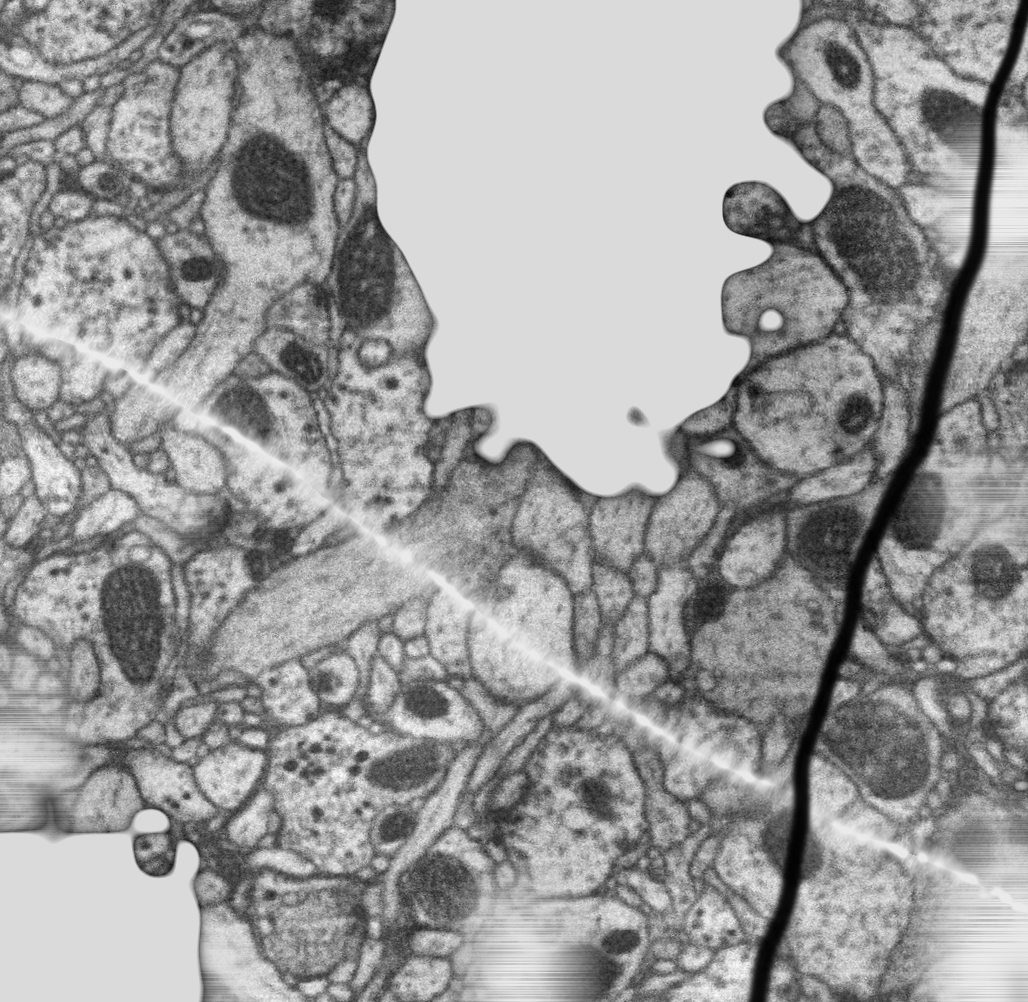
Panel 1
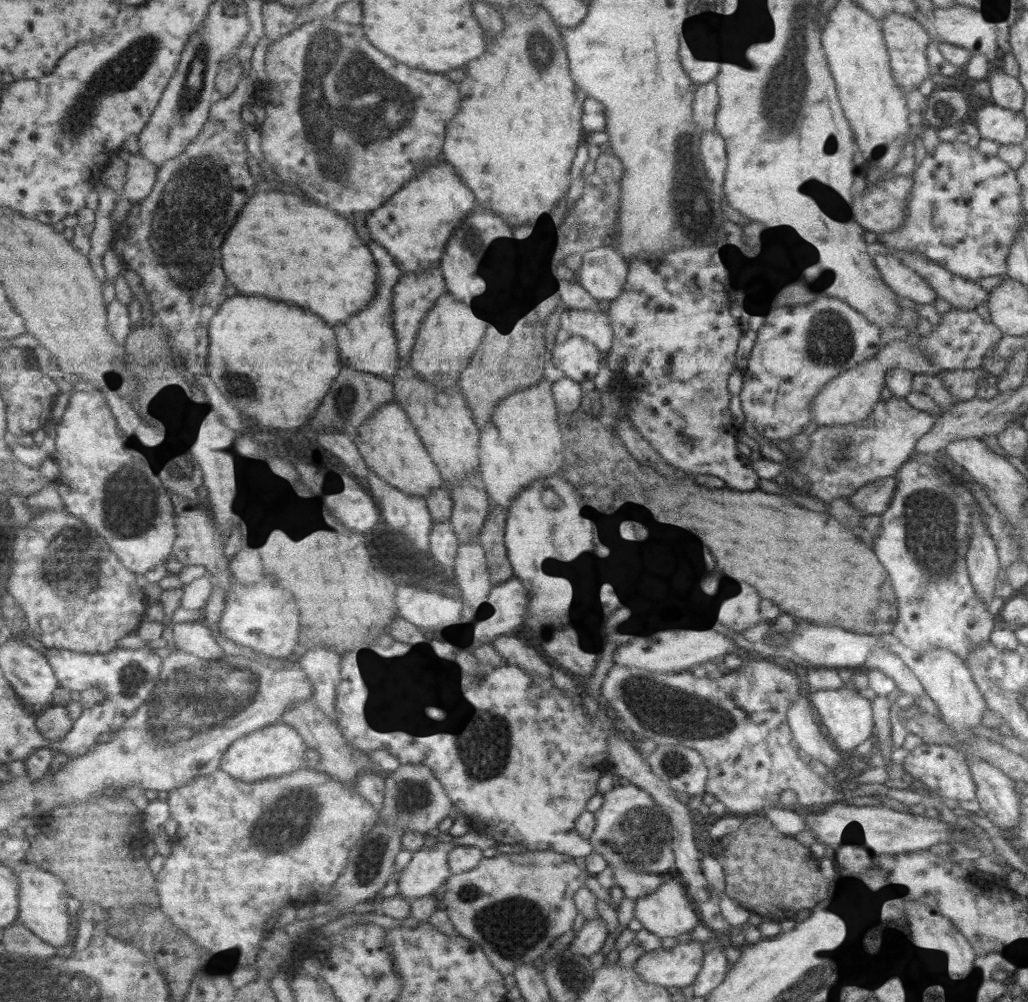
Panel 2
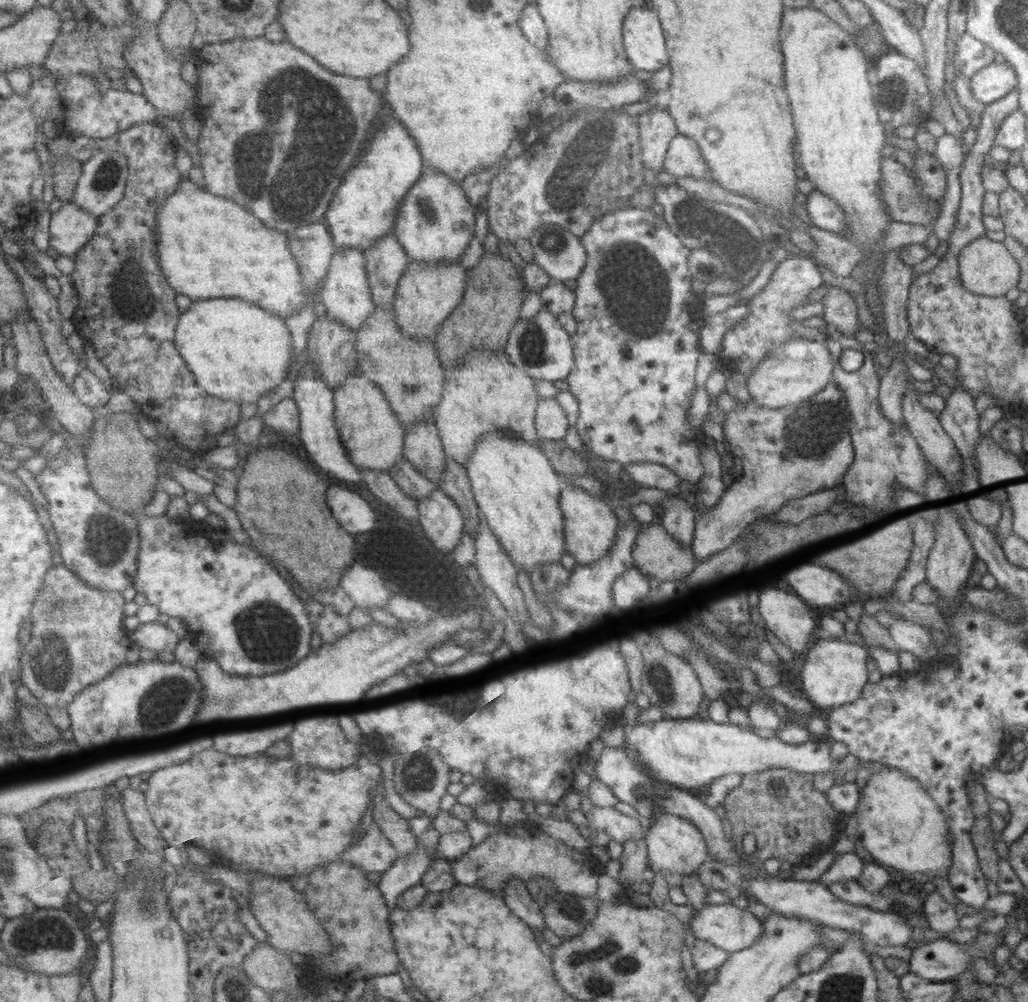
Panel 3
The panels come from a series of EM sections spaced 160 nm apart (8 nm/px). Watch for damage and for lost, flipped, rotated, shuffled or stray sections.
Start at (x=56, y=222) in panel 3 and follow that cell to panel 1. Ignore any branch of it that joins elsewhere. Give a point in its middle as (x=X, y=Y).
(x=923, y=205)

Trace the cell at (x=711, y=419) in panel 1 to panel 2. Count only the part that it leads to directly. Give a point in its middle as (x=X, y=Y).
(x=368, y=343)

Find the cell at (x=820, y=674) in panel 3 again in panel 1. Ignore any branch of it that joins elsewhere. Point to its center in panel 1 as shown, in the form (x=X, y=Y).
(x=230, y=775)

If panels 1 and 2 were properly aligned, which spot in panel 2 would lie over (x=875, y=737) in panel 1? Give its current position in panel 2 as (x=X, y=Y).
(x=191, y=711)

